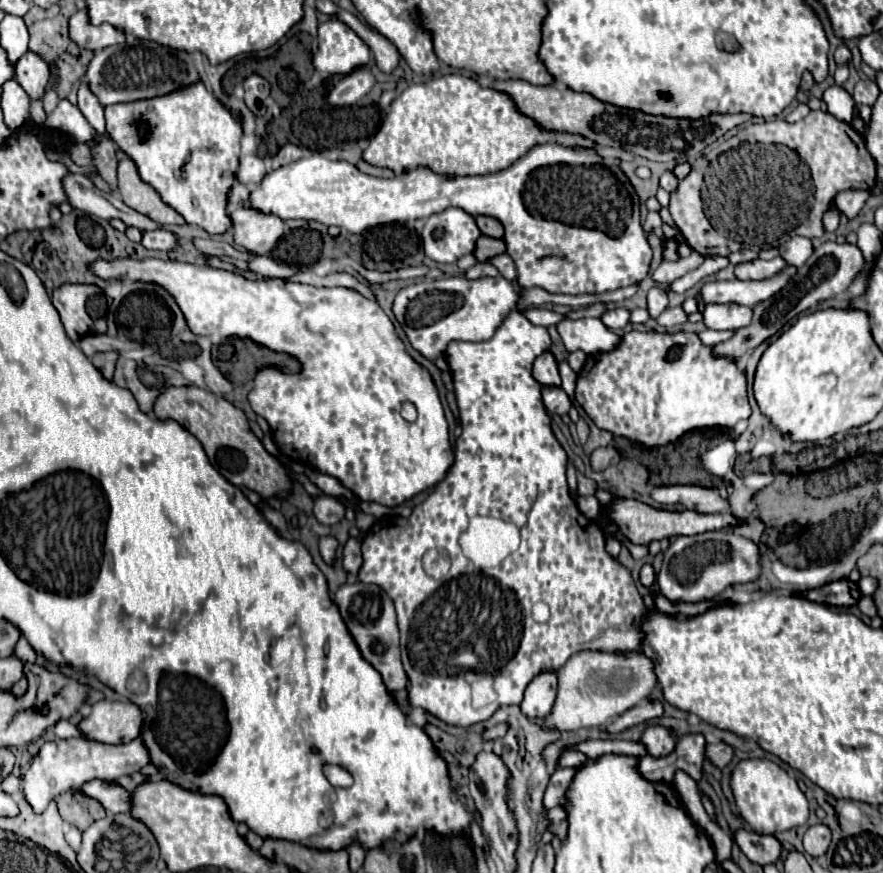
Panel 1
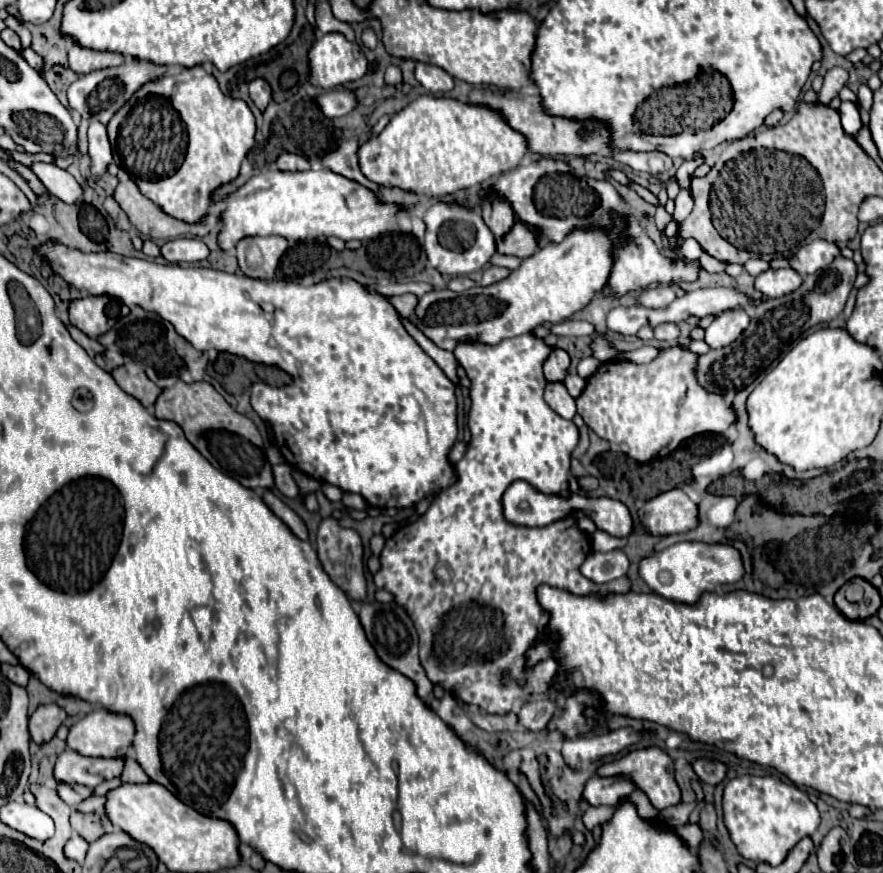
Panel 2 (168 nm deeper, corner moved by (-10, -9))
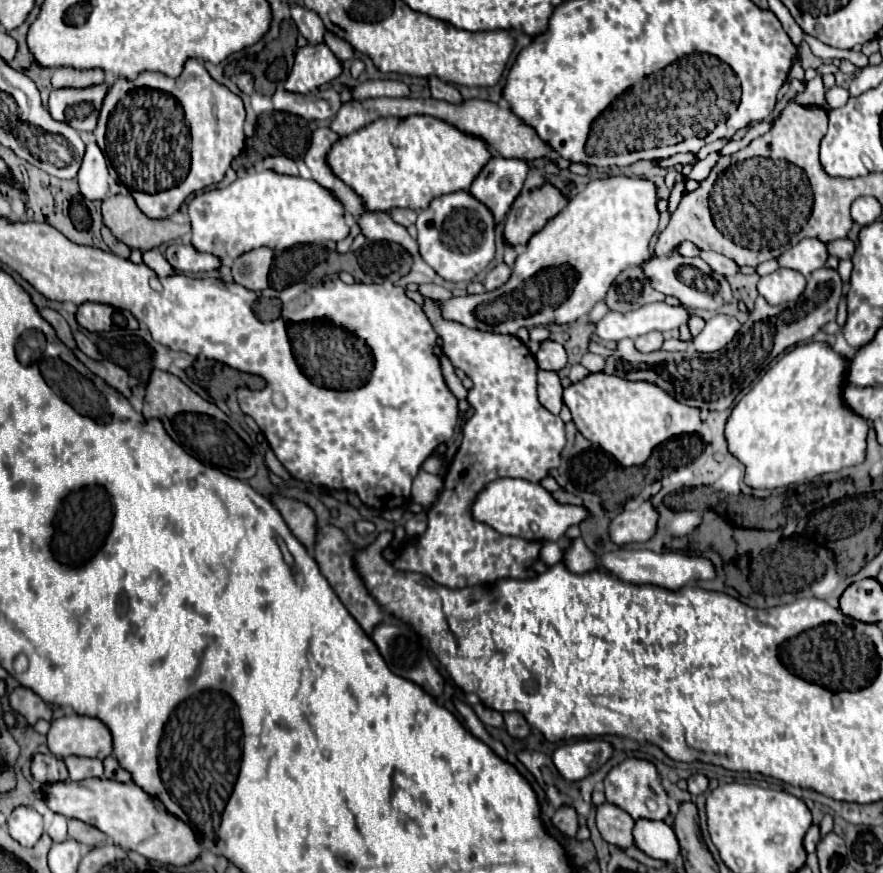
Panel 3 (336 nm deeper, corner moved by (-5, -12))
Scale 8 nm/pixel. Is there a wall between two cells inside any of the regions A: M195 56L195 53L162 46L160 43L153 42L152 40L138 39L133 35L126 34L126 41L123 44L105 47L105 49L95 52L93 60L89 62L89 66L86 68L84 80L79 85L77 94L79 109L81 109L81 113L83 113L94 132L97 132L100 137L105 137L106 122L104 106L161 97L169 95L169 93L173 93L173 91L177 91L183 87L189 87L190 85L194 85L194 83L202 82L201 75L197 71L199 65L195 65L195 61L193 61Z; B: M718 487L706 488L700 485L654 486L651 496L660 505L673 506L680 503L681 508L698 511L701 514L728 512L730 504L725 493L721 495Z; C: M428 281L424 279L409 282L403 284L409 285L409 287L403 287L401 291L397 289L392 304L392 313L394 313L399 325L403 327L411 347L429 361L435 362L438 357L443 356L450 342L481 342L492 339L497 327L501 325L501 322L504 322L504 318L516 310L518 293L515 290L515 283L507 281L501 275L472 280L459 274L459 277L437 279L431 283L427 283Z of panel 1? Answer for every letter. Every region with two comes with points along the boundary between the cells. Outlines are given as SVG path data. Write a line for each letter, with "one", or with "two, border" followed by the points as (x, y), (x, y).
A: two, border (84, 79), (89, 89), (103, 106)
B: one
C: one

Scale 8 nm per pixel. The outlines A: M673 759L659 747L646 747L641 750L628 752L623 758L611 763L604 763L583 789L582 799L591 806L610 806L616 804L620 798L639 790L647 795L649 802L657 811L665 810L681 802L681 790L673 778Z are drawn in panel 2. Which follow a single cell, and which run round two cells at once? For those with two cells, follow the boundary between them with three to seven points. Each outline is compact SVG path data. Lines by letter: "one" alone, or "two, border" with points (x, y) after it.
A: two, border (597, 775), (622, 775), (637, 789)

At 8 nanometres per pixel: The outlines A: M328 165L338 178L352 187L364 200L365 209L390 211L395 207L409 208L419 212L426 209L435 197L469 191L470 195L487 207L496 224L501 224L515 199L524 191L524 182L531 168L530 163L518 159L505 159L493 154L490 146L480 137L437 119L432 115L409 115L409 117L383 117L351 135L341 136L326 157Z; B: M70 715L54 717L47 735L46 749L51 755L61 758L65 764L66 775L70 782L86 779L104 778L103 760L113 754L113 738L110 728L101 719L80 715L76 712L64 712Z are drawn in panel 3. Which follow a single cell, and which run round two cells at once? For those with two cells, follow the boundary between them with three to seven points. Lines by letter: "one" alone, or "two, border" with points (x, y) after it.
A: two, border (494, 155), (473, 179), (468, 190)
B: two, border (62, 759), (65, 756), (75, 754), (77, 756), (94, 757), (102, 760)

